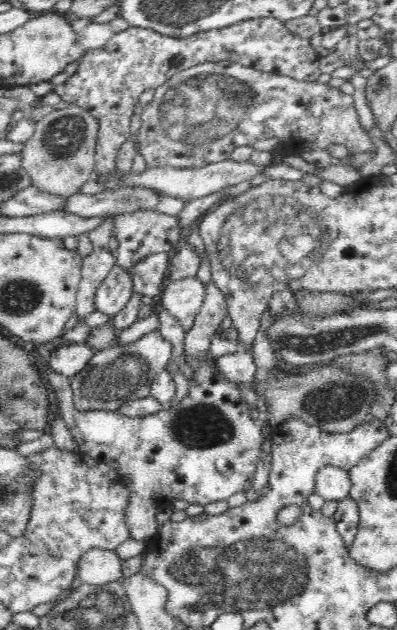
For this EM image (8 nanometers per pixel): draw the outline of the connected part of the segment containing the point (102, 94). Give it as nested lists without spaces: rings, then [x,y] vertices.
[[[267,17],[246,20],[230,27],[199,31],[185,38],[173,38],[143,27],[129,27],[115,33],[104,47],[88,50],[81,57],[77,72],[71,76],[63,77],[63,83],[57,85],[54,91],[60,95],[62,100],[76,104],[90,112],[98,122],[93,178],[100,182],[104,189],[115,192],[125,188],[125,183],[121,179],[122,173],[116,167],[116,156],[122,144],[130,139],[130,117],[134,113],[137,102],[143,107],[148,105],[153,98],[155,89],[174,77],[179,71],[190,69],[199,63],[218,63],[219,61],[232,61],[242,64],[244,67],[253,67],[263,72],[288,76],[302,80],[302,82],[317,82],[321,75],[319,59],[311,47],[310,40],[294,35],[280,20]]]

